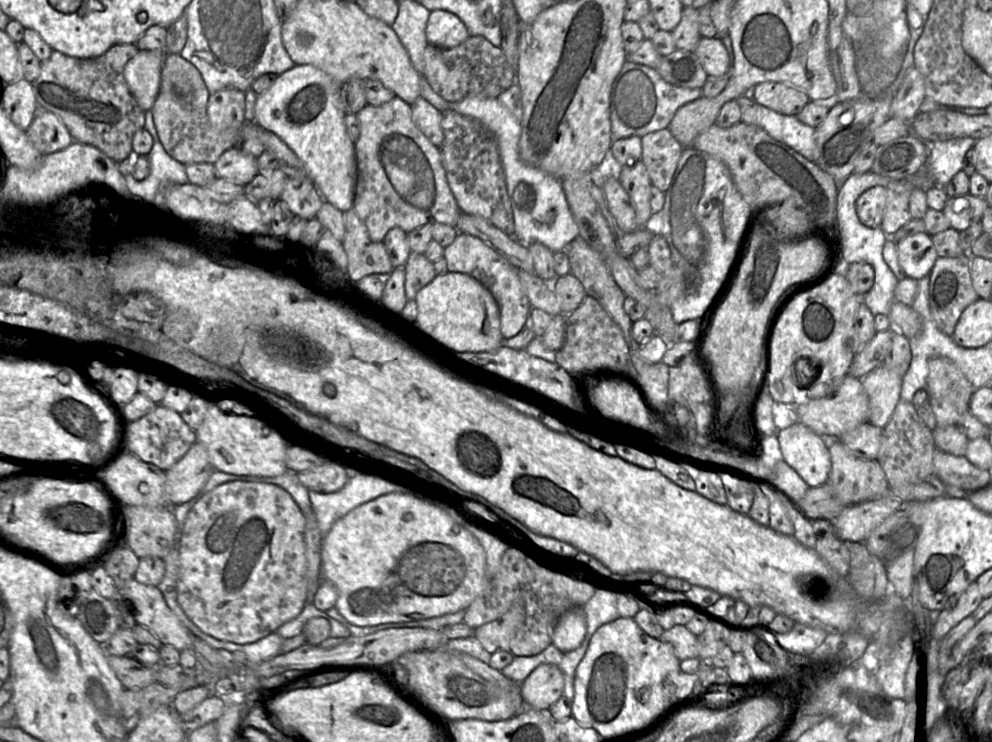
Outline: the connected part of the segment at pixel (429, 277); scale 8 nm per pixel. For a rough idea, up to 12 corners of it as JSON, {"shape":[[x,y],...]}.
{"shape":[[411,252],[403,268],[408,300],[436,277],[433,262]]}

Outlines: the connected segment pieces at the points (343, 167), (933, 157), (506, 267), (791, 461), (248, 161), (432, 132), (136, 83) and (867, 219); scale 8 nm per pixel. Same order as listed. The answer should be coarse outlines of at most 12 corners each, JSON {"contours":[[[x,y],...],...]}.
{"contours":[[[295,65],[257,95],[255,122],[352,209],[354,141],[341,86]],[[960,137],[929,143],[927,169],[946,185],[962,170],[975,142]],[[458,232],[444,248],[448,272],[487,288],[505,339],[532,310],[518,269],[481,239]],[[802,423],[777,431],[809,487],[828,482],[829,441]],[[232,147],[214,163],[216,177],[245,186],[257,158]],[[421,96],[411,104],[415,125],[440,148],[442,112]],[[139,50],[124,67],[144,111],[158,96],[165,55]],[[874,186],[855,202],[860,222],[881,225],[887,189]]]}

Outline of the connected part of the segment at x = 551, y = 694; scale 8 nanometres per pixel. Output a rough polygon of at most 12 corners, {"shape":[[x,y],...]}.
{"shape":[[542,664],[520,683],[525,706],[549,710],[564,676]]}

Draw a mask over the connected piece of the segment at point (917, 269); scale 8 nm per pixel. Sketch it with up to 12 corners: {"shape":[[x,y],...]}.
{"shape":[[917,233],[897,245],[900,267],[915,280],[937,258],[932,237]]}

